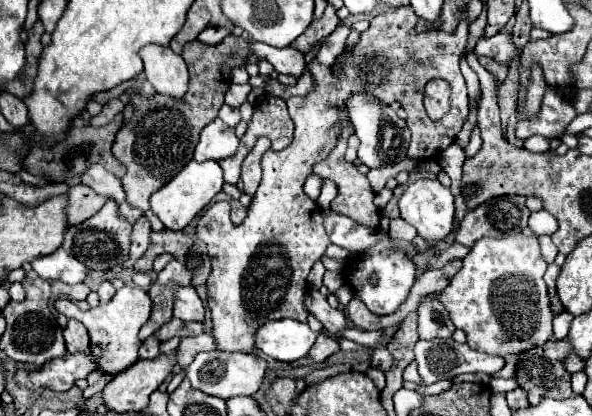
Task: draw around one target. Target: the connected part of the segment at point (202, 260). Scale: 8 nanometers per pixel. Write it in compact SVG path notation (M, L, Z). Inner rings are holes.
M193 220L184 230L170 232L170 230L160 230L150 234L150 246L144 252L140 260L136 260L134 270L136 272L150 272L152 262L156 254L170 254L188 270L192 270L192 286L206 284L206 278L210 274L210 262L206 254L204 242L200 242L195 235L195 226L198 220Z

